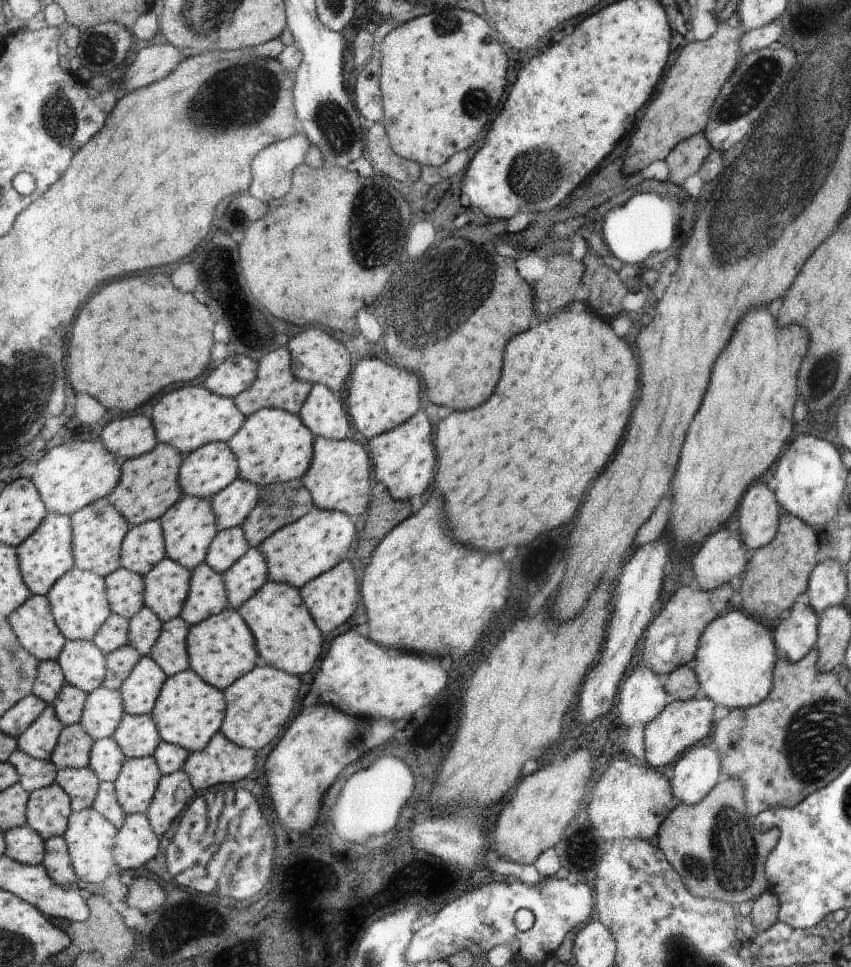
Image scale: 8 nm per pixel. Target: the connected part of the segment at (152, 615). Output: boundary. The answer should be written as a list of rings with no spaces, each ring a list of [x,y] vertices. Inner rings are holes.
[[[148,605],[131,619],[129,644],[144,656],[150,657],[161,638],[163,620]]]

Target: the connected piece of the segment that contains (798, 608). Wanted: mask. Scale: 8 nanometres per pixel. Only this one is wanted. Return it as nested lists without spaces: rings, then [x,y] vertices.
[[[806,600],[794,605],[790,616],[775,628],[778,648],[782,648],[783,656],[792,662],[800,661],[811,651],[818,633],[818,616]]]

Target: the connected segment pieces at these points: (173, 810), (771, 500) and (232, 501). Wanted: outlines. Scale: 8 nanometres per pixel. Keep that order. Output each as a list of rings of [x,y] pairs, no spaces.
[[[184,769],[162,775],[157,796],[146,814],[159,836],[168,830],[172,821],[184,810],[184,806],[192,802],[194,796],[192,785]]]
[[[764,484],[750,486],[750,494],[746,494],[746,502],[742,502],[740,510],[740,530],[746,546],[760,549],[768,545],[777,536],[780,503],[773,490],[768,490]]]
[[[240,476],[228,488],[221,490],[210,499],[218,531],[240,527],[256,508],[260,496],[260,487]]]

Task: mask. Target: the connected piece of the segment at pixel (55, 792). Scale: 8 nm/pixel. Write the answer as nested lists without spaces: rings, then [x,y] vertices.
[[[58,782],[31,793],[29,825],[46,841],[65,836],[73,812],[73,798]]]

